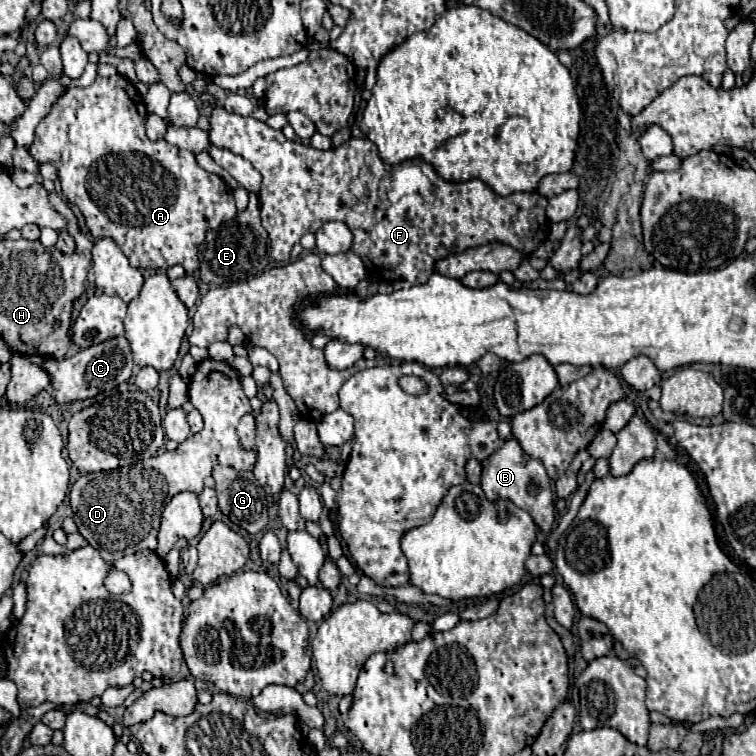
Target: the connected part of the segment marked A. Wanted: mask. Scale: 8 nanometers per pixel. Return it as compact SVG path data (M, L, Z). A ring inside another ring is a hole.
M113 74L109 78L97 76L97 80L95 80L93 86L89 86L89 88L69 88L69 90L65 90L65 94L61 94L61 98L57 98L57 102L51 106L51 112L37 124L35 142L29 148L29 152L31 152L31 156L39 164L49 162L49 164L53 164L57 168L63 196L81 210L81 214L85 218L85 226L89 228L89 232L91 232L93 238L97 238L97 240L99 238L107 238L107 236L113 238L115 244L121 248L121 252L127 256L129 264L135 266L135 268L139 268L139 270L169 270L171 266L181 264L187 270L187 274L193 274L193 270L199 268L197 252L199 252L201 242L205 240L207 230L209 228L217 228L221 222L227 222L229 218L233 218L237 214L237 208L235 208L235 202L233 202L233 190L217 174L205 172L197 164L193 152L181 150L181 148L171 146L167 142L151 142L145 136L145 118L147 118L147 110L145 110L143 96L137 92L137 88L127 78L123 78L121 74Z

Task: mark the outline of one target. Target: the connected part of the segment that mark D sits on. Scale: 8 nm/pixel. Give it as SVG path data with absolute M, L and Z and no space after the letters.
M205 360L189 384L189 398L201 412L205 428L177 446L173 452L157 454L135 466L115 468L107 472L83 474L69 492L73 520L83 538L99 550L99 554L113 562L127 552L155 550L157 530L165 504L179 492L201 494L203 480L211 476L217 464L233 466L235 470L253 470L257 462L255 450L245 450L237 436L237 422L241 416L253 412L249 398L243 394L239 374L225 362Z

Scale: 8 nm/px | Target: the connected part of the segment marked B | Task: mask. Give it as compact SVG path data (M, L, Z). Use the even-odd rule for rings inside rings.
M515 438L503 442L503 446L489 458L489 462L483 466L483 478L481 478L481 488L485 496L491 502L497 500L511 500L515 506L521 510L529 512L535 524L543 534L551 534L553 524L555 524L555 504L553 504L553 488L551 488L551 478L545 472L545 466L541 460L531 460L527 456L519 442Z

